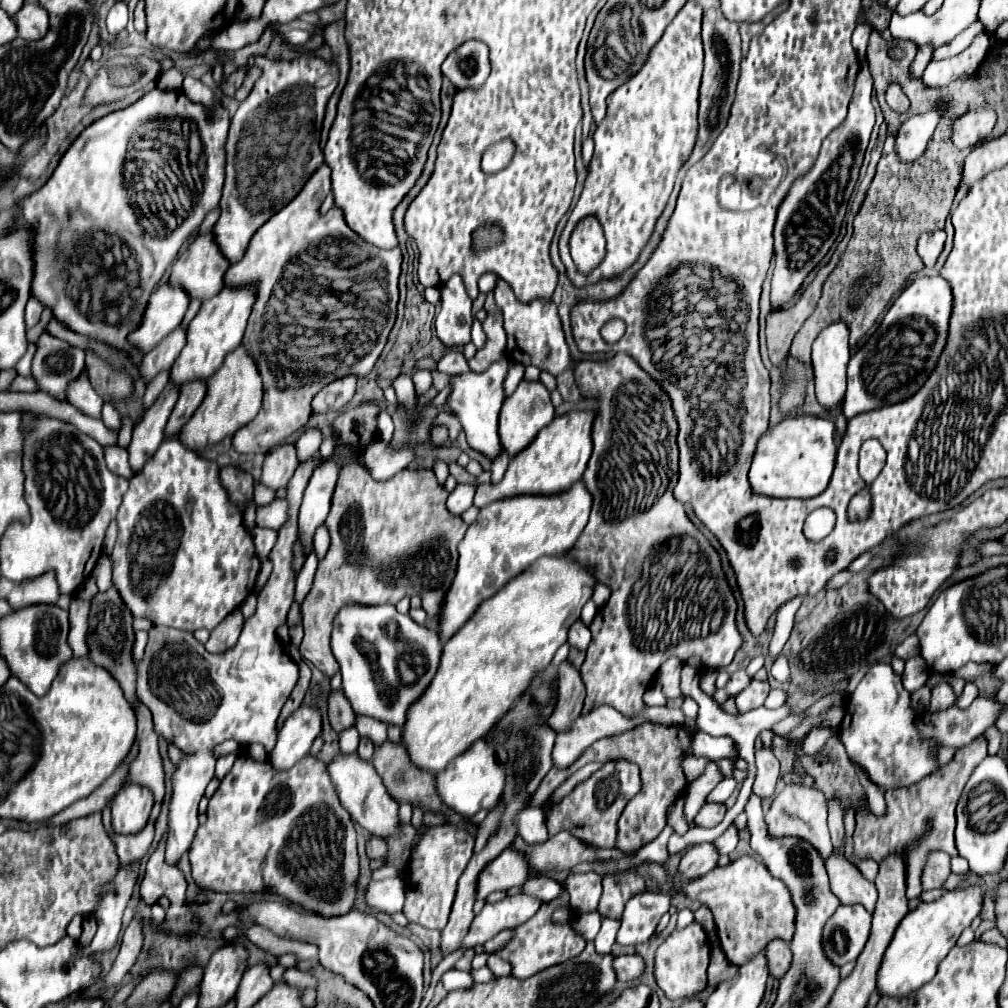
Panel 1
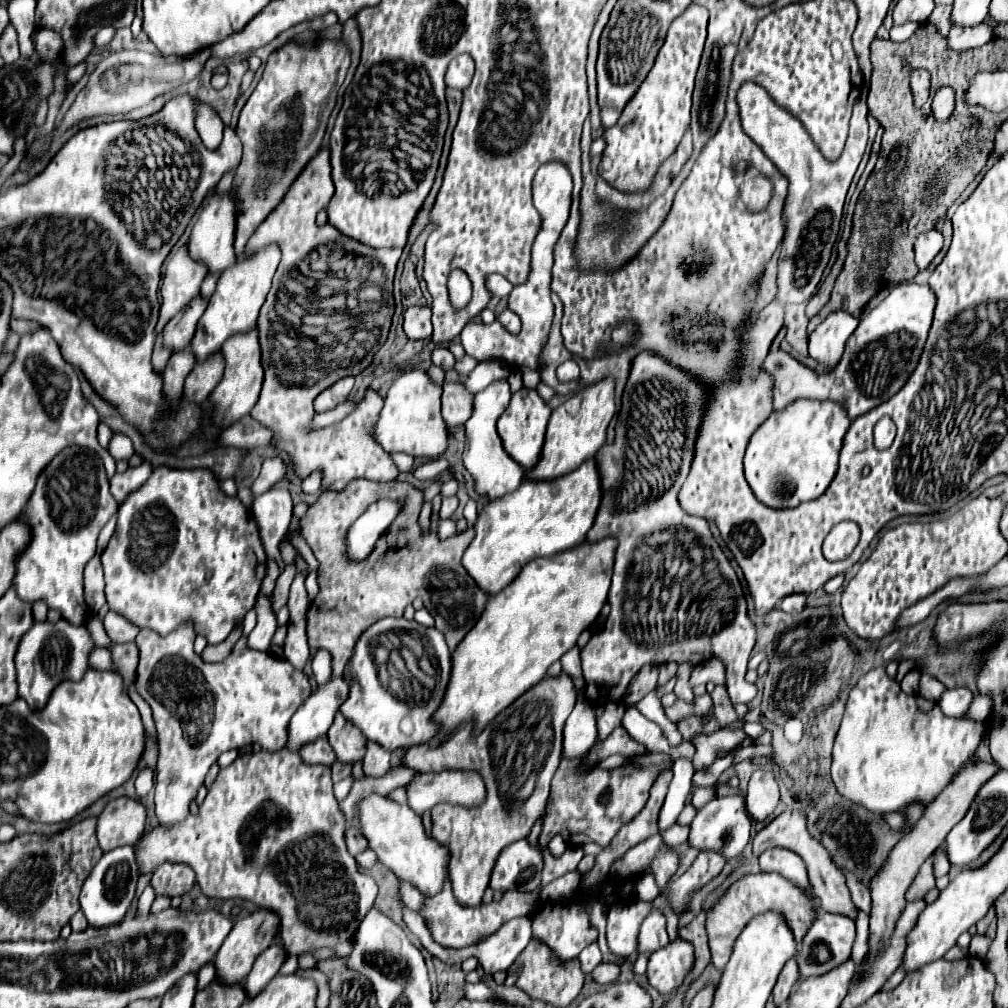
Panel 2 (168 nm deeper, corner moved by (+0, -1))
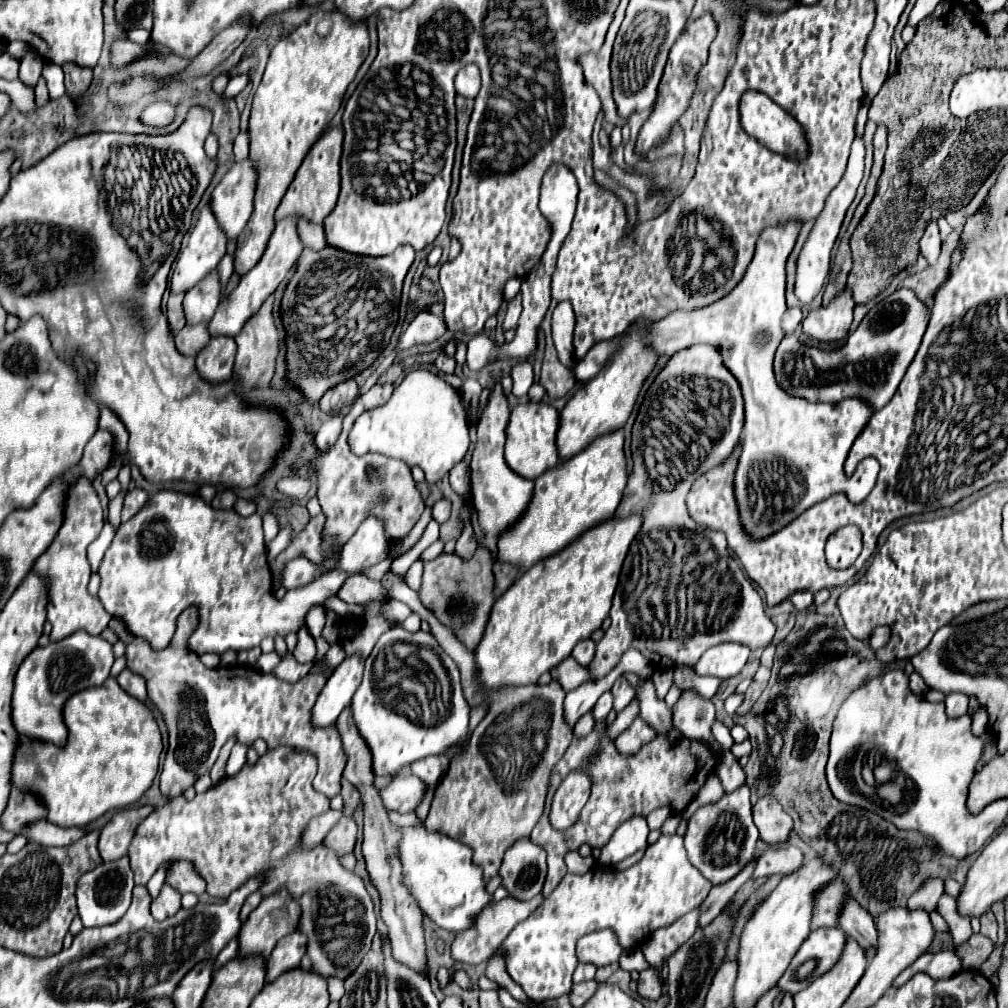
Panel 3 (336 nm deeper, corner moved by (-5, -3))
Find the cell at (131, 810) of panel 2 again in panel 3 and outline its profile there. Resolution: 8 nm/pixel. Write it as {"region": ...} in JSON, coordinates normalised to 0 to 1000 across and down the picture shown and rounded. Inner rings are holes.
{"region":[[[142,799],[138,803],[124,803],[112,809],[112,813],[100,822],[100,828],[98,828],[98,846],[104,856],[126,848],[126,840],[130,836],[134,820],[152,803],[154,803],[152,799]]]}

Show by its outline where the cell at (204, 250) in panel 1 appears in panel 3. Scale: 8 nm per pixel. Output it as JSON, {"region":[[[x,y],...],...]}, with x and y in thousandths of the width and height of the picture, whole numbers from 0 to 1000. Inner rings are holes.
{"region":[[[249,158],[231,162],[211,189],[211,211],[225,231],[225,237],[237,235],[251,211],[253,195],[253,168]]]}

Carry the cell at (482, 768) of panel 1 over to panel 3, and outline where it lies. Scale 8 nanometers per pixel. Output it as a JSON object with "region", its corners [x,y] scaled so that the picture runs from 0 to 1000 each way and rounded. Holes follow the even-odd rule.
{"region":[[[404,763],[396,765],[388,773],[388,777],[376,785],[380,801],[384,807],[386,805],[394,805],[394,807],[412,805],[420,787],[422,787],[422,777]]]}

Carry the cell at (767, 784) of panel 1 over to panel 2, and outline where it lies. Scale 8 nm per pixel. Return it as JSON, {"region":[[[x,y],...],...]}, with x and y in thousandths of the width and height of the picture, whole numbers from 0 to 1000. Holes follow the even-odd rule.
{"region":[[[750,763],[744,771],[742,789],[740,789],[740,801],[744,809],[750,814],[762,813],[768,807],[772,793],[774,793],[774,787],[772,787],[772,777],[768,769],[764,765]]]}

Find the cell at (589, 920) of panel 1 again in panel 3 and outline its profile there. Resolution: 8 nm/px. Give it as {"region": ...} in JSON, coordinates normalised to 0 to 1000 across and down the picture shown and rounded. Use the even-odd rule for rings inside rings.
{"region":[[[656,828],[652,836],[642,840],[638,852],[622,864],[588,860],[578,868],[563,866],[553,882],[503,928],[491,945],[499,947],[505,969],[517,977],[525,991],[533,995],[553,991],[566,981],[566,967],[572,957],[570,936],[574,930],[606,922],[620,943],[630,941],[650,922],[662,920],[686,902],[691,902],[703,884],[705,874],[682,852],[678,830]]]}

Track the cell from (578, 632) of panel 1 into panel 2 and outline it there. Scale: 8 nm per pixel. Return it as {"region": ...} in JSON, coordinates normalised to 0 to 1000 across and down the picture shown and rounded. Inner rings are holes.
{"region":[[[569,640],[569,644],[562,646],[562,650],[558,650],[556,654],[558,664],[565,670],[565,672],[577,672],[577,664],[575,664],[575,642]]]}

